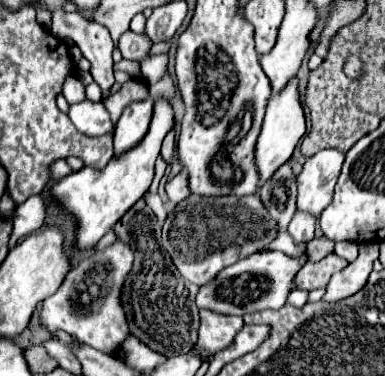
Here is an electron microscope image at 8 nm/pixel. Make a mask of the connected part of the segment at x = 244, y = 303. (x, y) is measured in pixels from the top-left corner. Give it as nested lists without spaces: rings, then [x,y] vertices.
[[[261,252],[243,258],[237,264],[221,270],[213,282],[199,288],[197,306],[219,314],[235,314],[235,316],[259,312],[259,310],[277,310],[287,302],[287,296],[295,288],[293,286],[295,276],[305,262],[307,262],[307,254],[301,254],[299,258],[291,258],[283,252]]]

